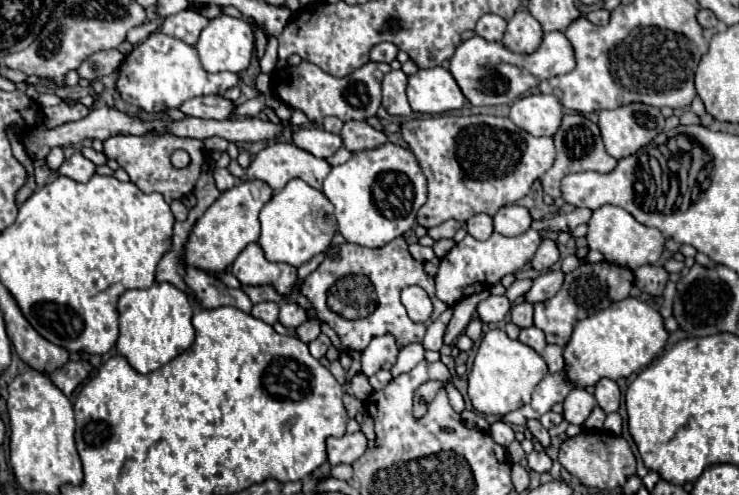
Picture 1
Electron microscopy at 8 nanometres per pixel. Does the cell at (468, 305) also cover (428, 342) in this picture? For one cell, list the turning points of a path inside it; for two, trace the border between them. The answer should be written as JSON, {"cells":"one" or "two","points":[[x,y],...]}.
{"cells":"two","points":[[444,345],[444,335],[447,332],[447,325],[449,325],[449,323],[451,322],[454,307]]}

